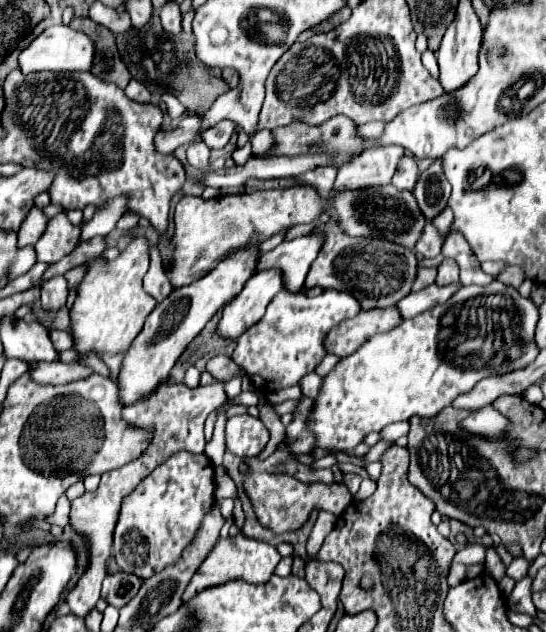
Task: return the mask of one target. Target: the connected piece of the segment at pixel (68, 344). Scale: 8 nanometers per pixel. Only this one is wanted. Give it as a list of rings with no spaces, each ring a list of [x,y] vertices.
[[[52,329],[52,331],[50,331],[50,339],[52,339],[52,343],[54,343],[54,347],[56,347],[58,351],[66,351],[66,349],[72,349],[72,347],[74,347],[74,337],[72,337],[72,333],[68,333],[68,331]]]

